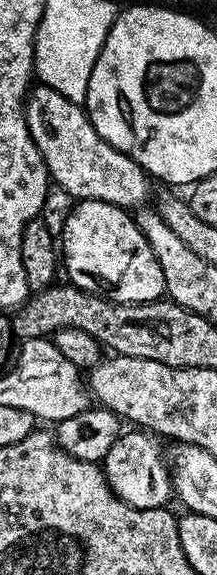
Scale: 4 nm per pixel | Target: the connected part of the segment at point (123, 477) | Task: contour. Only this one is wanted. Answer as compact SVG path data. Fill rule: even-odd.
M131 429L131 434L119 433L116 444L112 444L108 456L103 458L103 474L106 482L118 498L138 510L161 509L172 498L172 470L162 459L159 439L153 433Z

